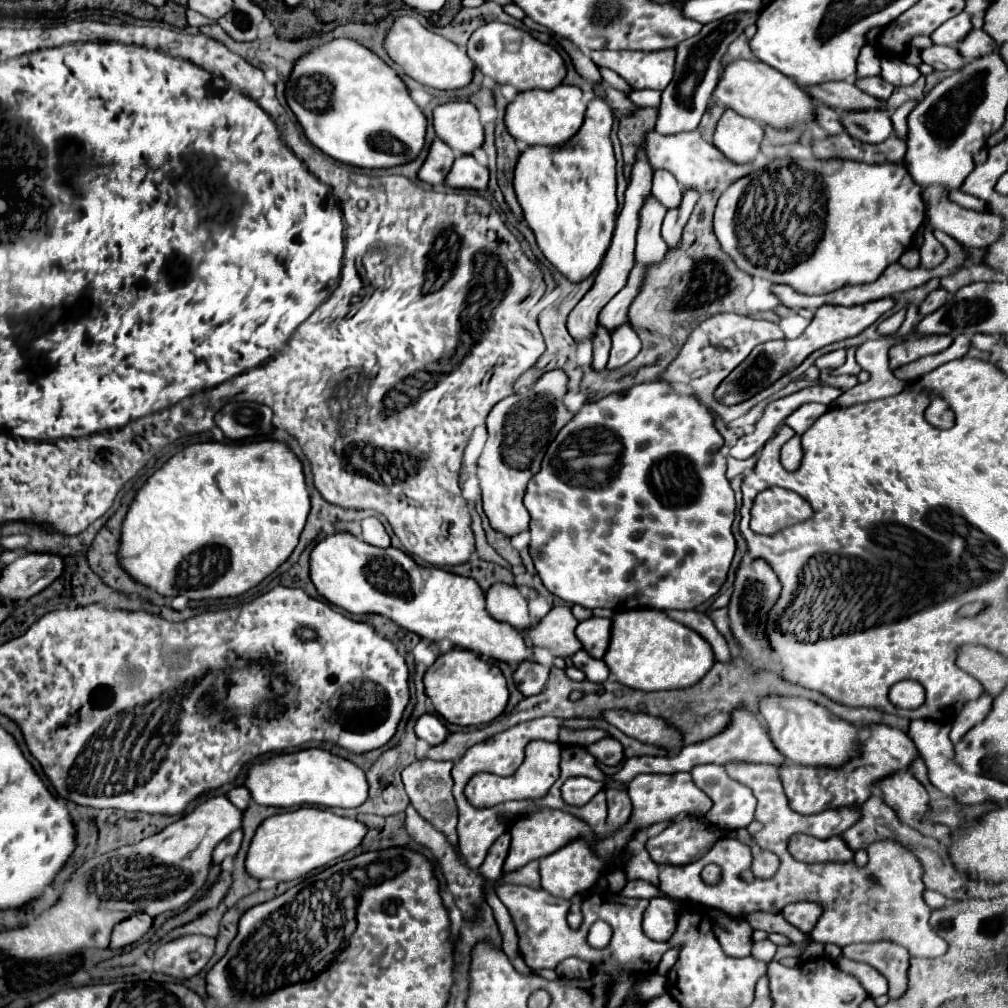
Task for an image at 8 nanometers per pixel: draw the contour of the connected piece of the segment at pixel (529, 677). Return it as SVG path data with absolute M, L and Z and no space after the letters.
M522 662L514 672L514 684L524 696L534 696L544 690L548 680L550 666L542 666L538 662Z

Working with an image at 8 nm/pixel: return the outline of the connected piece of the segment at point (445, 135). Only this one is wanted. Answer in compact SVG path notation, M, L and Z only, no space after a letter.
M448 102L434 108L436 136L446 142L454 154L472 154L484 144L484 128L478 110L470 102Z

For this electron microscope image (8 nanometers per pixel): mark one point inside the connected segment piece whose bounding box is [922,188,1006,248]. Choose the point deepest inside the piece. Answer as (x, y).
(974, 229)

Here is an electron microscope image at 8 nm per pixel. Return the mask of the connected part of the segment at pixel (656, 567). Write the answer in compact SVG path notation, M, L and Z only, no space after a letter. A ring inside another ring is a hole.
M646 382L630 388L626 394L610 394L598 402L588 402L582 406L582 410L560 430L553 442L548 446L547 452L542 460L541 469L538 474L532 476L528 482L528 490L524 496L524 506L528 508L532 520L530 520L530 556L534 560L534 566L544 582L544 586L558 598L570 604L580 604L584 608L610 608L614 612L626 612L626 610L636 610L636 608L656 608L656 610L688 610L696 608L698 604L710 600L720 586L726 580L734 550L736 550L736 540L732 536L732 522L734 522L734 492L730 488L730 482L726 480L726 458L720 454L724 440L714 428L712 414L700 400L694 396L684 396L684 394L674 394L672 386L668 382ZM578 432L578 446L580 444L590 444L590 452L610 452L612 456L618 456L618 476L602 486L602 488L586 488L586 486L570 486L562 478L556 478L552 460L557 456L558 447L571 434Z

